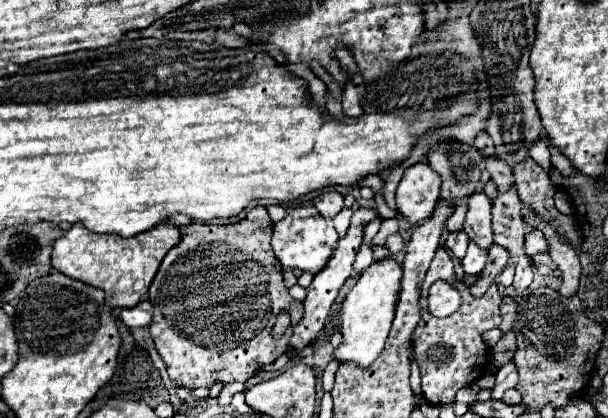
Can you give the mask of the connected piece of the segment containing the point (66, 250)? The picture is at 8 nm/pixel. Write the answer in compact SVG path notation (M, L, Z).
M167 221L127 239L115 233L95 235L81 223L75 223L63 237L59 237L53 243L51 263L57 271L65 273L67 277L85 281L93 287L101 287L107 295L107 305L135 307L141 299L145 299L147 289L167 251L175 247L179 241L181 241L179 227Z

